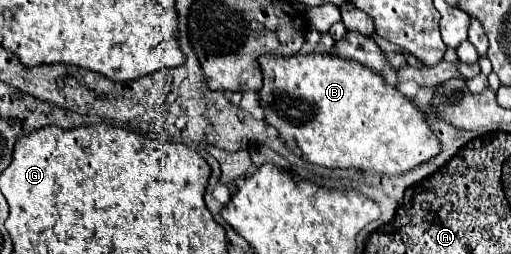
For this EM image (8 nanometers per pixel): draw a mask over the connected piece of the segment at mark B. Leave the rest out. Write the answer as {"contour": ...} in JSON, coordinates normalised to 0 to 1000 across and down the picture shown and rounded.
{"contour":[[[524,213],[509,236],[517,339],[505,362],[509,409],[521,441],[521,480],[544,504],[548,543],[587,622],[638,661],[701,661],[744,685],[791,685],[826,638],[861,606],[861,559],[838,488],[838,457],[814,425],[775,339],[759,331],[744,291],[708,260],[697,236],[677,236],[654,213],[579,213],[544,220]]]}

